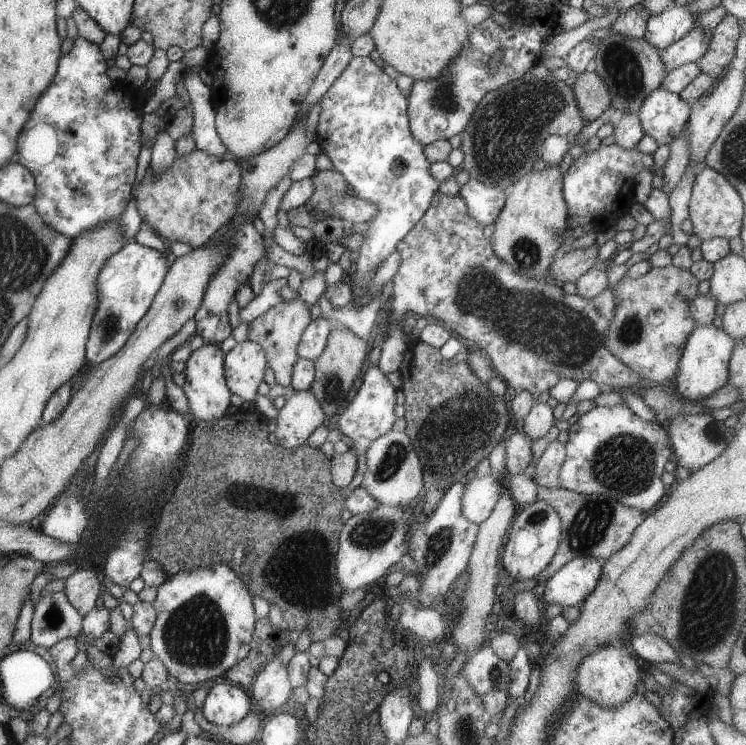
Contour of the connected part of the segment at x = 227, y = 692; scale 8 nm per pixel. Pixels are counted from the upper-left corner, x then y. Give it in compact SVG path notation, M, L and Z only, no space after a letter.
M225 680L209 688L201 711L207 722L229 727L238 724L250 712L249 702L249 696L239 686Z

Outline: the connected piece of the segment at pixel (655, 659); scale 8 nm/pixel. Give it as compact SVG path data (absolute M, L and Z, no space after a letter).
M644 633L633 636L629 644L639 658L651 665L657 665L662 661L679 661L677 652L657 634Z

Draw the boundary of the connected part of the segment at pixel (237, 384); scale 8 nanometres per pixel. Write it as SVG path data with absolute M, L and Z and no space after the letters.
M240 341L224 355L223 371L227 389L244 402L254 403L254 396L267 366L264 351L255 342Z

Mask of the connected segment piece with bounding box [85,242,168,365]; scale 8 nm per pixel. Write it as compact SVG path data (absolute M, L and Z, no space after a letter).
M135 242L126 243L103 264L95 278L96 308L91 320L86 359L99 365L116 354L135 331L135 326L149 309L156 291L168 272L165 253Z

